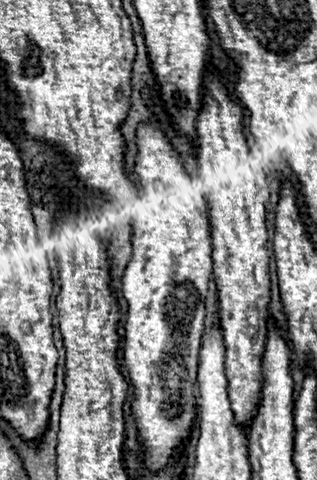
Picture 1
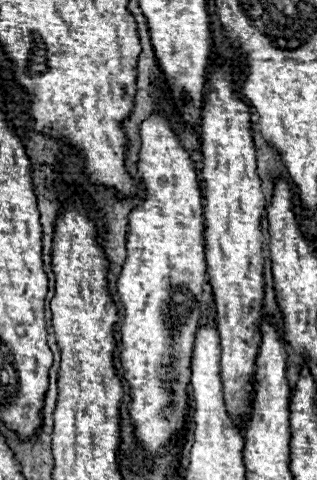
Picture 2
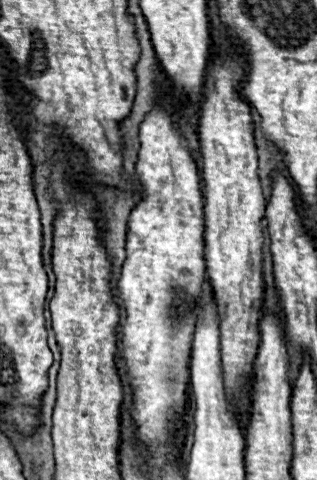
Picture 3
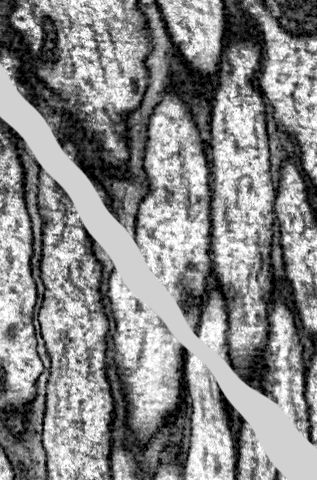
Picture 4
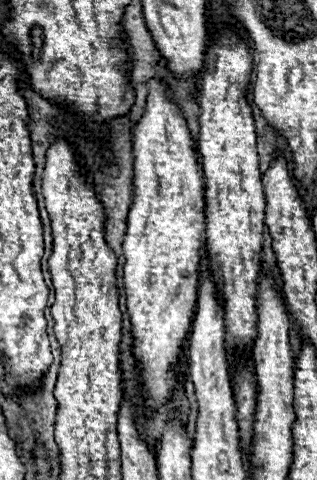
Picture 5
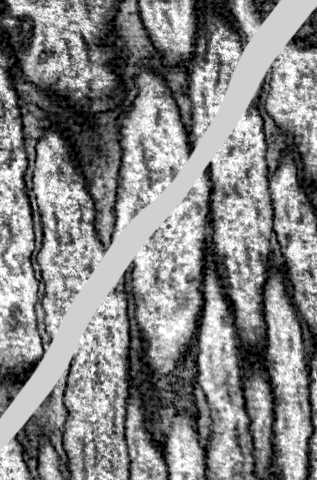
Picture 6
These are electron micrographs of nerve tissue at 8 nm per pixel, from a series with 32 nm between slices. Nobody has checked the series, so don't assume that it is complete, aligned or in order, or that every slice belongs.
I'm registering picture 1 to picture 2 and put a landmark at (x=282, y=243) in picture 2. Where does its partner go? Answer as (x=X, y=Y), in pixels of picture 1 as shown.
(x=287, y=241)

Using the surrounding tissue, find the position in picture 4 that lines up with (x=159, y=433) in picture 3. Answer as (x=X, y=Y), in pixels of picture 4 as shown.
(x=153, y=438)

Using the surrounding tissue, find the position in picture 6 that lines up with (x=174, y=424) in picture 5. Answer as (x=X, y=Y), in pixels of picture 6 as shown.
(x=184, y=432)

